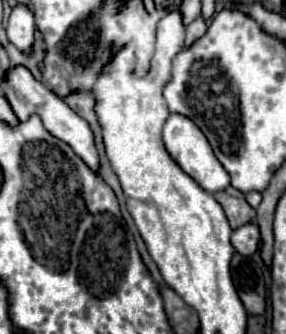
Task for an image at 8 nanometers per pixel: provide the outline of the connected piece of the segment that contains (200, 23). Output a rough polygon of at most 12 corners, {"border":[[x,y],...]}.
{"border":[[202,16],[186,28],[184,48],[190,48],[194,40],[204,36],[206,22]]}

